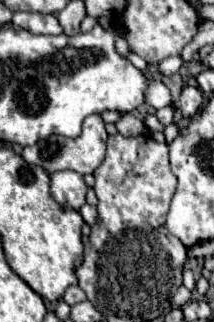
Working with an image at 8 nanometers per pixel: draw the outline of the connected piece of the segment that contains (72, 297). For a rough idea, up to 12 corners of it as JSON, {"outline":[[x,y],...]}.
{"outline":[[70,286],[62,300],[66,304],[76,304],[86,298],[78,286]]}

